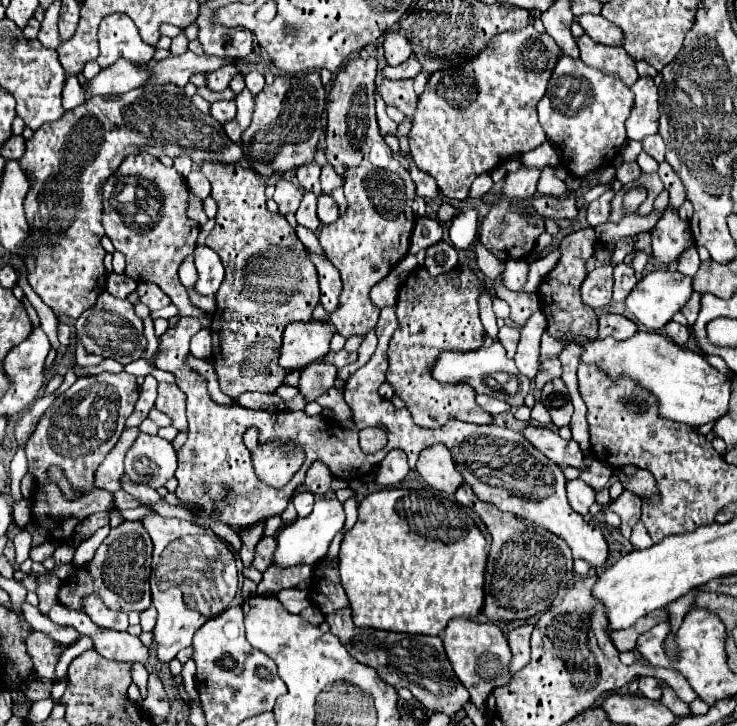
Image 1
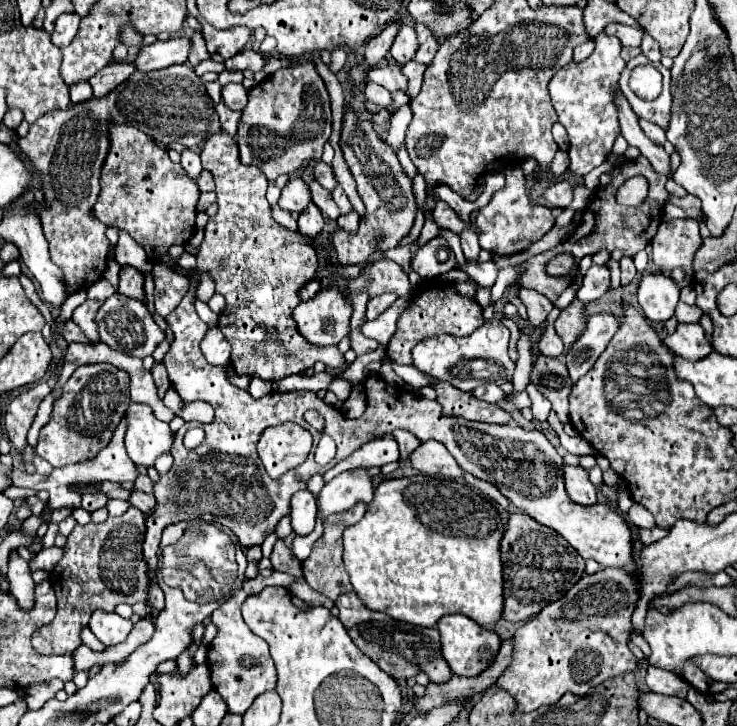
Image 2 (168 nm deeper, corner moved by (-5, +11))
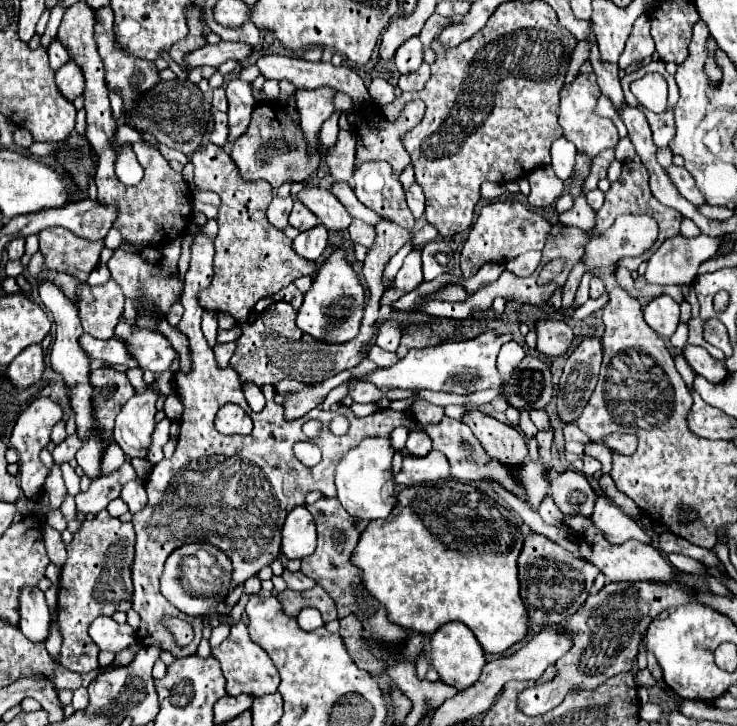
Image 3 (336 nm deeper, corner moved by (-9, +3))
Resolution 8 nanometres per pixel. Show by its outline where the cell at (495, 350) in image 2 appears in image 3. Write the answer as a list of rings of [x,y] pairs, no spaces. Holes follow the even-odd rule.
[[[486,331],[474,339],[458,339],[458,341],[444,341],[440,345],[430,345],[422,349],[410,349],[404,359],[398,361],[398,365],[392,365],[390,369],[374,369],[372,373],[364,377],[350,377],[348,381],[340,383],[330,391],[330,397],[324,401],[324,409],[330,409],[332,403],[342,401],[348,395],[348,385],[352,381],[368,381],[374,383],[382,391],[390,389],[430,389],[430,391],[444,391],[444,393],[456,393],[466,395],[480,389],[500,387],[502,377],[496,371],[496,357],[504,343],[512,340],[510,333],[496,333]]]

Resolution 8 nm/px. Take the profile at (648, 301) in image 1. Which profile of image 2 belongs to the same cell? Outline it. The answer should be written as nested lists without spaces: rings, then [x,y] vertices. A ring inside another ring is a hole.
[[[646,273],[638,287],[638,303],[650,321],[668,321],[680,301],[680,285],[664,273]]]

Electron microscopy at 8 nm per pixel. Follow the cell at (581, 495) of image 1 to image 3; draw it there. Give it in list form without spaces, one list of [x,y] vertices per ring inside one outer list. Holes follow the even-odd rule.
[[[564,471],[550,481],[550,495],[564,515],[590,517],[594,509],[594,489],[588,479],[576,471]]]

